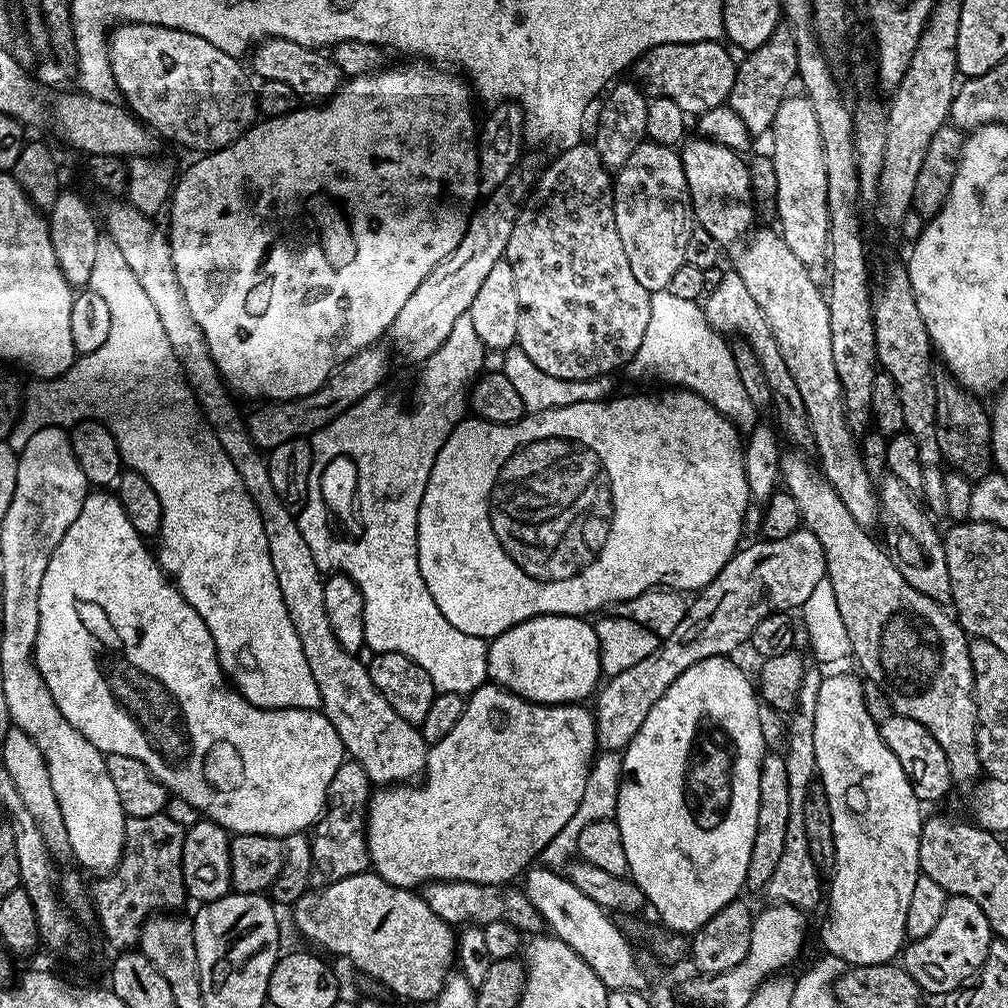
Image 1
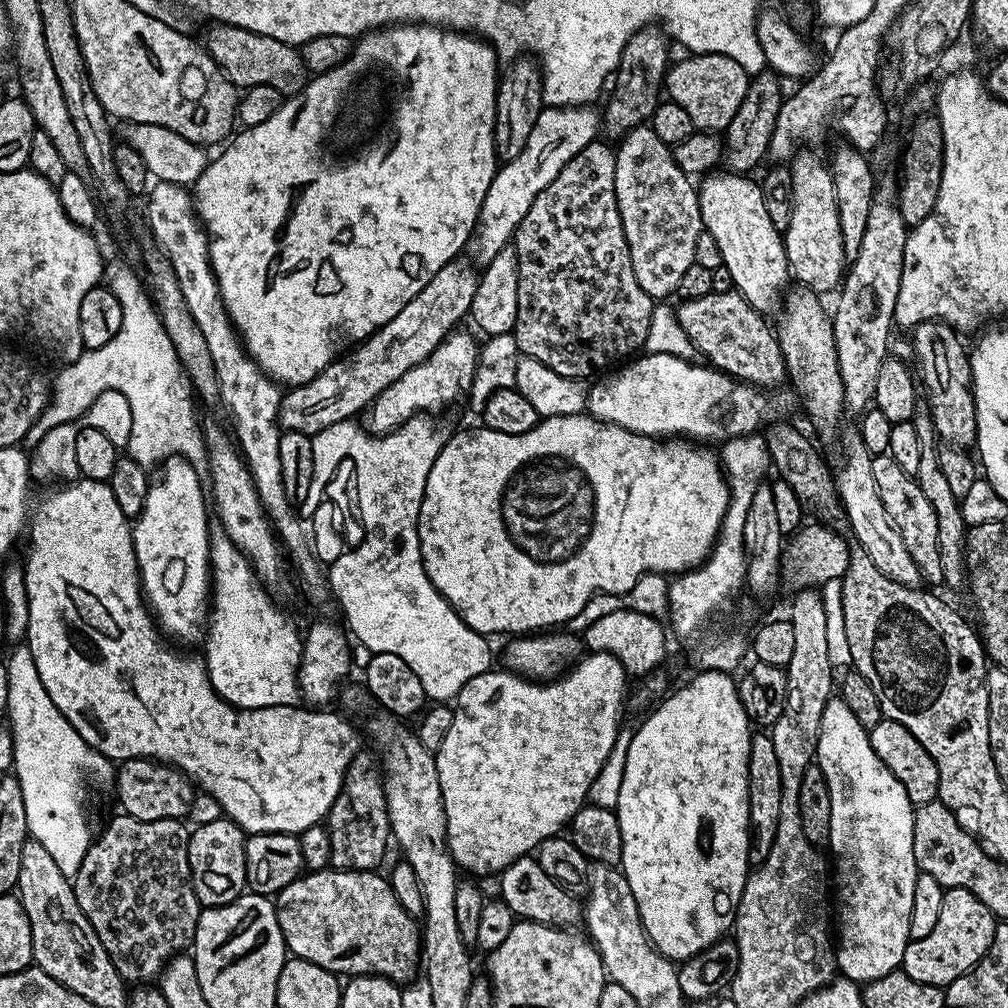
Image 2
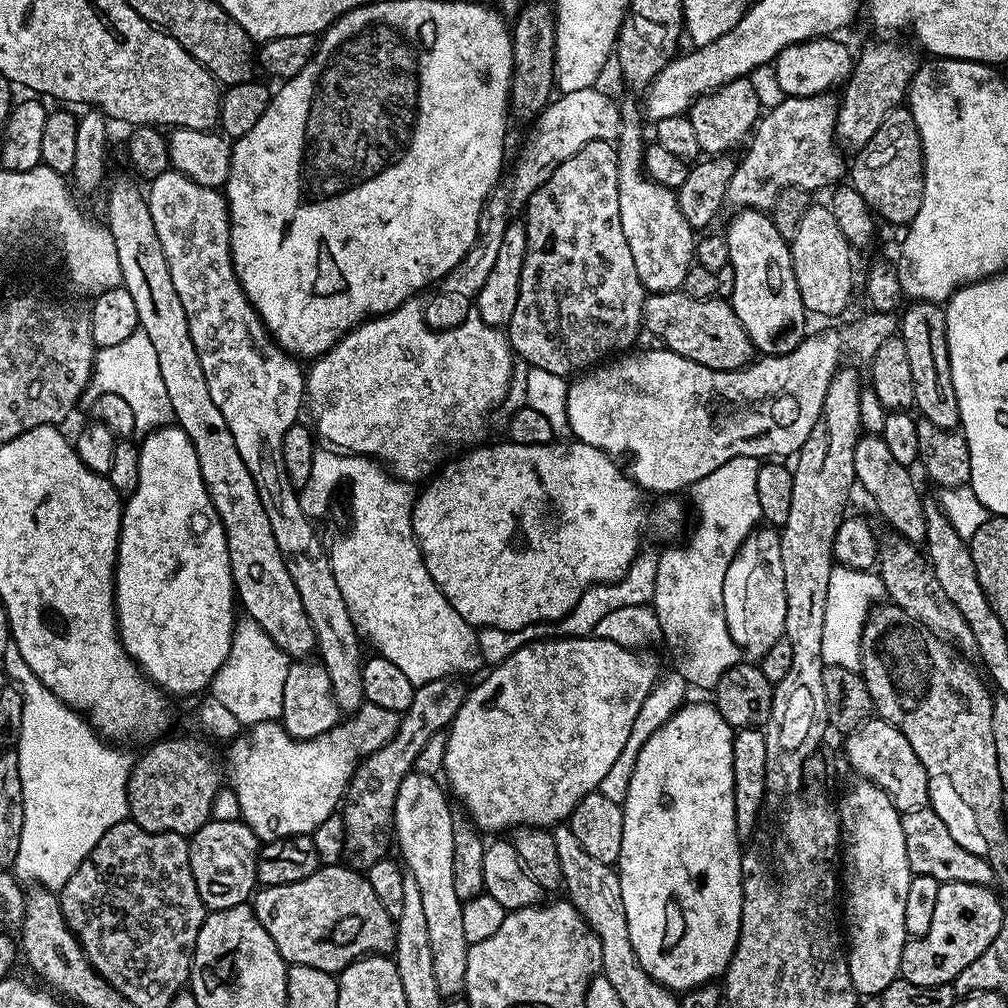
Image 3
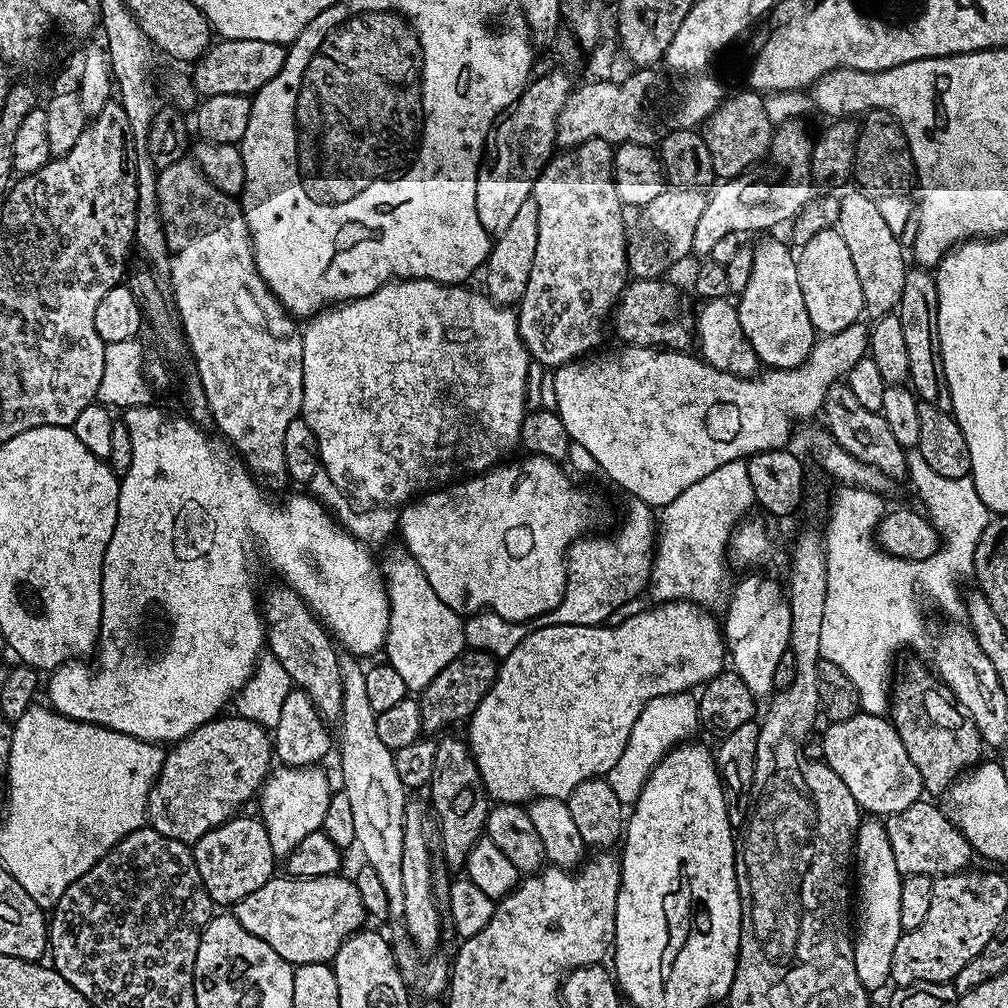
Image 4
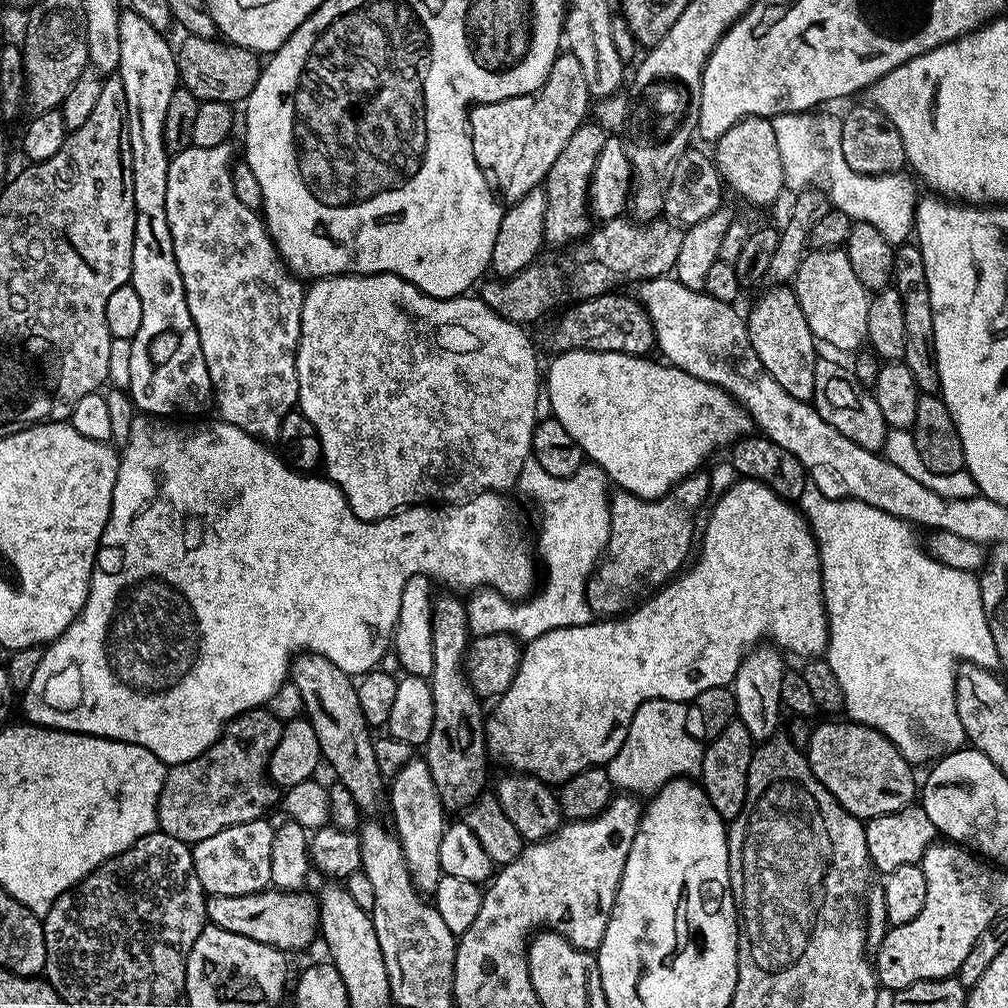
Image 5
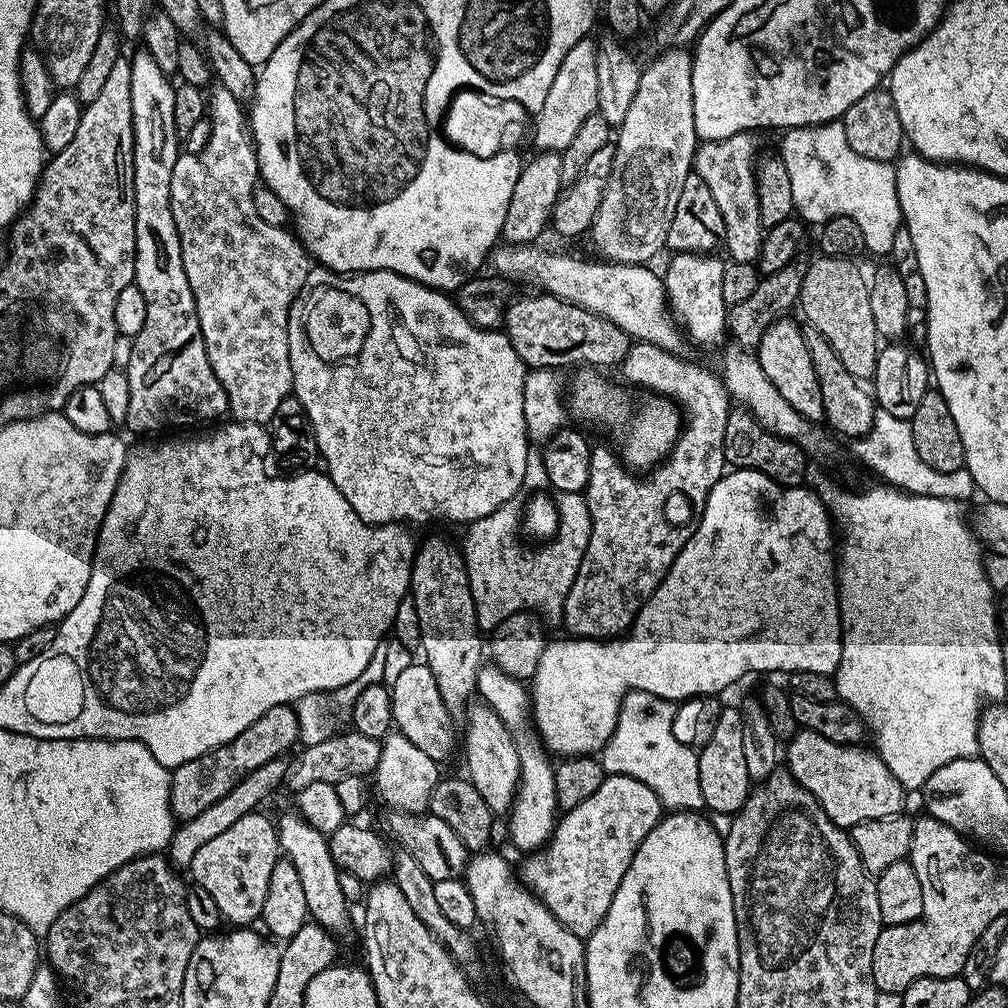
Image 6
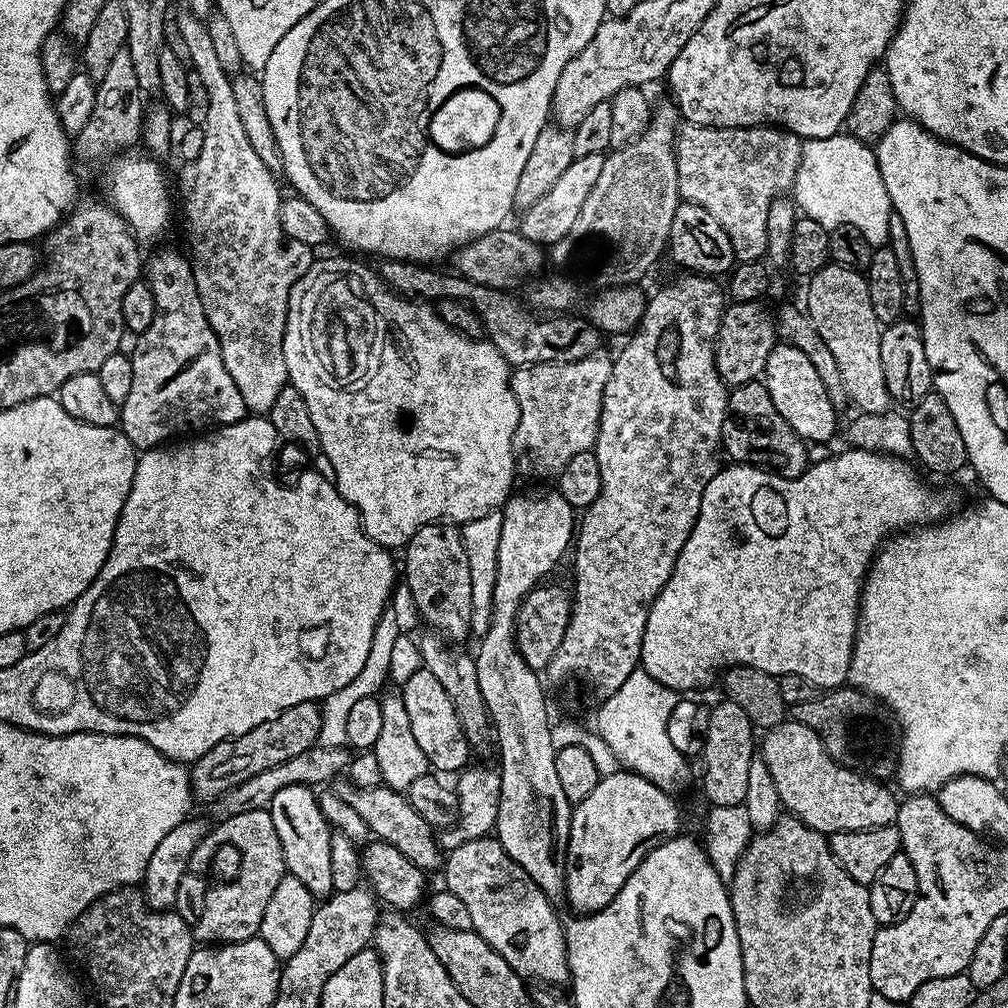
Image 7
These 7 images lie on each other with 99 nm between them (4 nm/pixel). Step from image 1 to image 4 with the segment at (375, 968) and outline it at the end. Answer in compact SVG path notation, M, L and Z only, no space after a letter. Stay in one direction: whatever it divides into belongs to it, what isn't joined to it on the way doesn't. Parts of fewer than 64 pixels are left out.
M287 874L273 875L254 894L246 894L234 906L236 921L254 938L262 938L286 963L328 964L336 959L346 937L365 927L366 913L355 883L344 874L297 880Z

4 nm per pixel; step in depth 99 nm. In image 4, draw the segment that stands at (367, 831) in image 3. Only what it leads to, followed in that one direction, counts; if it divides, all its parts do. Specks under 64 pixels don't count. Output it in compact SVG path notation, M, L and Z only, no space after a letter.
M461 652L460 659L450 662L450 666L446 666L446 670L442 670L442 674L438 674L438 678L434 678L434 682L430 682L430 686L426 686L423 692L419 693L423 731L428 734L440 734L451 729L448 727L459 720L467 721L478 702L486 698L490 686L496 680L497 667L497 657L491 656L489 652Z

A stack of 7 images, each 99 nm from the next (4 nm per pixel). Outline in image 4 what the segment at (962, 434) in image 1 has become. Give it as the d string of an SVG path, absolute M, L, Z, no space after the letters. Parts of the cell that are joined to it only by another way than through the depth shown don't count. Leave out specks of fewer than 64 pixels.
M922 266L908 268L898 315L906 337L906 351L910 354L908 380L912 391L920 400L930 402L930 406L938 406L938 410L951 412L950 386L946 382L946 370L942 366L942 354L938 342L938 290L936 277L931 271Z

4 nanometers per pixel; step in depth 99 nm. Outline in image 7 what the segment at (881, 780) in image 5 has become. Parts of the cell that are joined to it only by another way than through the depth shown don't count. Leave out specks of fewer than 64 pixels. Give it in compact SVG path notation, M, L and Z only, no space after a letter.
M788 718L777 728L767 729L763 736L762 759L770 770L770 778L774 778L774 786L778 786L778 798L781 805L806 826L825 834L831 834L881 828L887 824L896 823L897 793L895 791L892 793L887 788L889 786L887 783L874 780L871 776L864 776L861 772L855 772L834 762L826 746L822 746L822 738L818 738L818 734L810 730L810 726L802 726L797 720Z

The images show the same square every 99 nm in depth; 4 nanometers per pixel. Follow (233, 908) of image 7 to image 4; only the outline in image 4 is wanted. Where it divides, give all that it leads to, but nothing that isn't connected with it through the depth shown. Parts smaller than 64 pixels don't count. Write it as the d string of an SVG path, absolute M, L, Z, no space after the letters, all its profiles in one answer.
M237 814L224 824L219 824L217 828L211 828L201 840L196 841L192 848L192 857L198 866L198 874L204 883L204 889L208 892L208 897L212 899L213 905L228 904L235 906L246 894L254 894L258 886L262 886L267 880L272 879L274 869L277 867L278 858L272 852L270 834L266 834L264 821L255 816L245 816Z

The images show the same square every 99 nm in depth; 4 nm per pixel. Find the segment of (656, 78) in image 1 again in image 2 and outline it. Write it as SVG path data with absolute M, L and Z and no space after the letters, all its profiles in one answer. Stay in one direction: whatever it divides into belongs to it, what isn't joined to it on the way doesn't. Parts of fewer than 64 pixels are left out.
M708 52L686 56L678 63L675 61L665 73L664 90L667 97L689 115L693 129L724 132L745 100L750 84L748 72L734 58Z

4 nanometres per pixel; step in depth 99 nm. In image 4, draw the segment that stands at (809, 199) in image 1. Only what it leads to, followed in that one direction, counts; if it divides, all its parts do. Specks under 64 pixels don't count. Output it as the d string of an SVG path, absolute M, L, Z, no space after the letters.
M836 228L822 230L822 234L814 234L810 242L802 245L796 256L796 269L798 286L802 286L802 302L806 302L806 314L810 314L817 333L833 336L861 319L864 312L861 283L849 247Z

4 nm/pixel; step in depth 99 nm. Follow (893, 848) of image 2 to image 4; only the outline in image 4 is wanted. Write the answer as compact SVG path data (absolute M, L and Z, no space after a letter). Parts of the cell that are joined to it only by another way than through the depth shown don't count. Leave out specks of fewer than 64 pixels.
M874 818L865 819L856 836L854 858L856 933L853 937L854 964L859 981L869 992L888 984L892 972L894 948L903 932L899 921L903 876L895 865L889 836L884 824Z

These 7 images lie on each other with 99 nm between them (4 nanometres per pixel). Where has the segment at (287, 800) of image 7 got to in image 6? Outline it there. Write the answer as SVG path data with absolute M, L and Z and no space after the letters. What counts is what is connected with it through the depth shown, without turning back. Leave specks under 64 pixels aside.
M291 810L278 820L278 835L281 853L292 861L302 881L302 891L306 894L309 917L322 925L327 932L340 934L348 924L348 899L342 894L341 871L330 854L328 836L310 826L296 810Z

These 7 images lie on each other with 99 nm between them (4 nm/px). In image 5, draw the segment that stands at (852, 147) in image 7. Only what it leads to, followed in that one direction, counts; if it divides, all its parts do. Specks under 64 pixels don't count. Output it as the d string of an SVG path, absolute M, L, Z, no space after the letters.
M813 110L774 116L771 121L782 154L784 179L793 193L813 186L821 188L835 211L846 214L853 222L874 226L893 246L905 243L913 235L916 227L917 181L904 170L893 172L891 176L867 176L850 170L846 158L842 158L839 115L831 116L828 110Z

